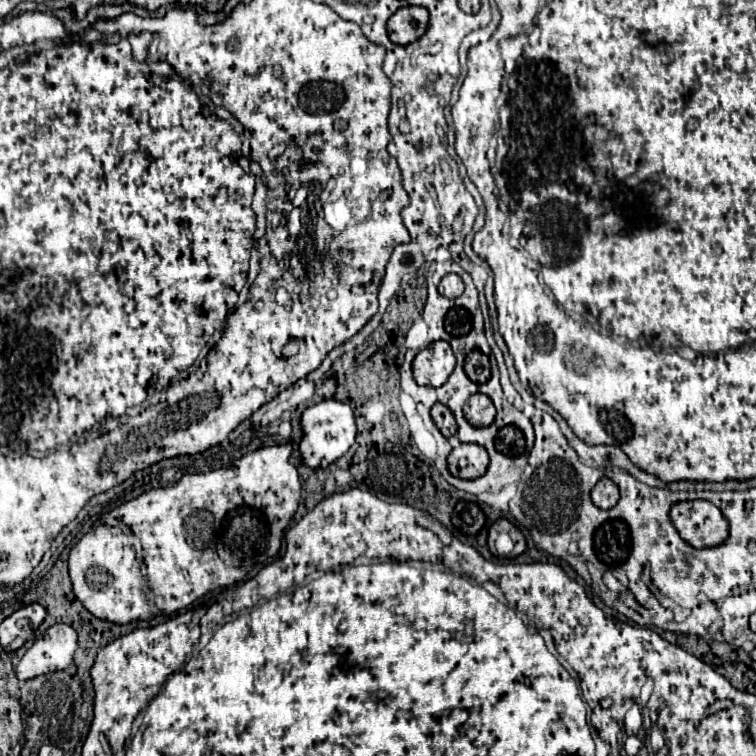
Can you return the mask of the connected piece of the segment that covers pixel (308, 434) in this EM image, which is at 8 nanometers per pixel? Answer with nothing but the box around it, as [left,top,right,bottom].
[298,400,356,468]

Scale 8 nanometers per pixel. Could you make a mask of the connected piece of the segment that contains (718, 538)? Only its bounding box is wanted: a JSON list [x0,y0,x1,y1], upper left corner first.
[670,500,728,548]

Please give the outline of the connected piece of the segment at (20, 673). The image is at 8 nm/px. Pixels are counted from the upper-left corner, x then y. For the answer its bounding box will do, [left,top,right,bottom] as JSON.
[16,624,78,680]

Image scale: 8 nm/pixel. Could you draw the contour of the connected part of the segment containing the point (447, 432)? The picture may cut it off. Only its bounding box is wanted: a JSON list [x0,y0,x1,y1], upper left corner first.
[430,402,456,438]

